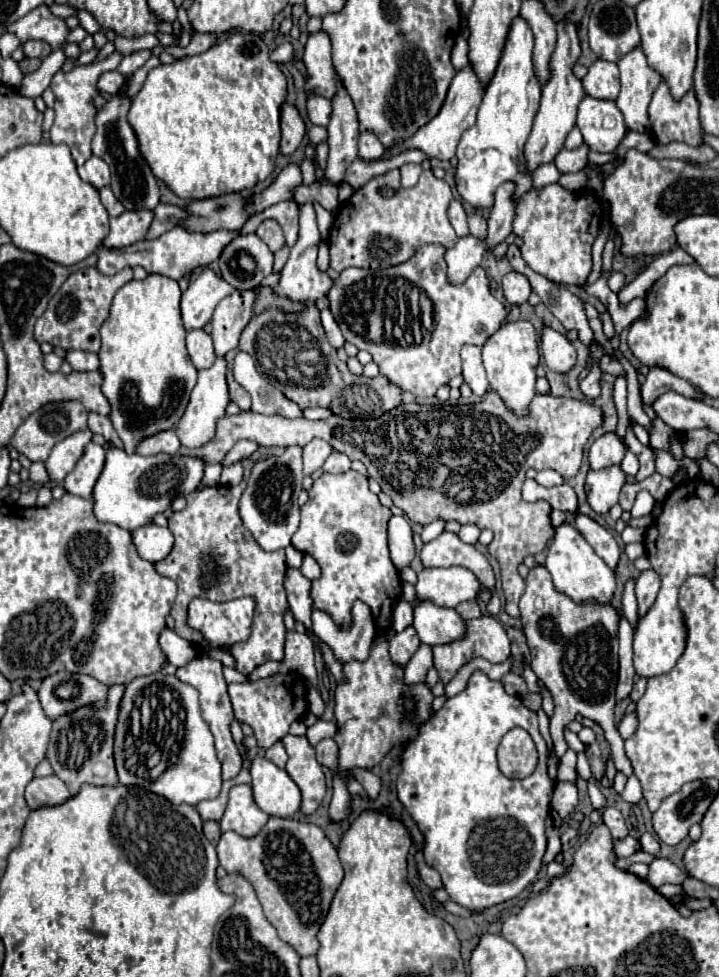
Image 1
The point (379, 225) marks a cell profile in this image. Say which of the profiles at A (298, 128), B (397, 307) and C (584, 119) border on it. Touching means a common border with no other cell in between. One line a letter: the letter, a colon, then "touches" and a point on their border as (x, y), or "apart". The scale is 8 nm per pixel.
A: apart
B: touches (396, 264)
C: apart

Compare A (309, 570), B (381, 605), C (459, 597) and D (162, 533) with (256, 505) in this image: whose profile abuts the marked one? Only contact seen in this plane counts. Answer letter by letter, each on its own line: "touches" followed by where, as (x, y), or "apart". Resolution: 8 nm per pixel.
A: apart
B: touches (298, 525)
C: apart
D: apart

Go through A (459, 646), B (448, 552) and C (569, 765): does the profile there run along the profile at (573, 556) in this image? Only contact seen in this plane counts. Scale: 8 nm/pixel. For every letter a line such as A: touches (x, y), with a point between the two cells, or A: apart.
A: apart
B: apart
C: apart

